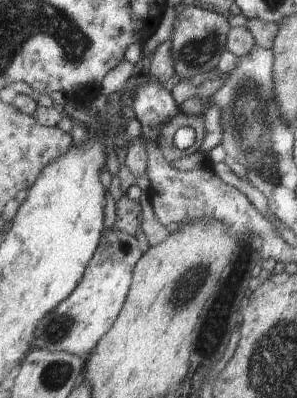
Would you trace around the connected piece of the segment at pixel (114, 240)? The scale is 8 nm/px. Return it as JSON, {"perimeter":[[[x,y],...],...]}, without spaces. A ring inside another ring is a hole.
{"perimeter":[[[112,229],[104,230],[76,289],[60,305],[56,305],[56,309],[38,321],[34,329],[32,349],[71,353],[86,361],[87,355],[112,329],[114,321],[122,311],[132,285],[134,268],[142,256],[135,236],[124,232],[114,233]]]}

